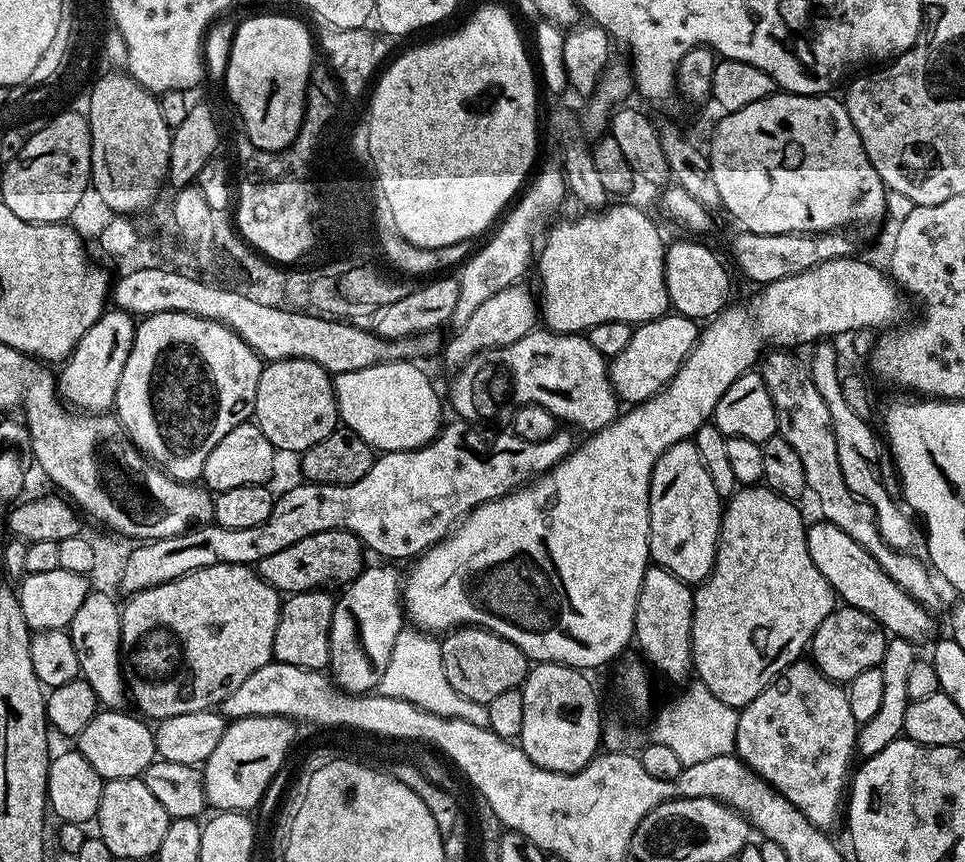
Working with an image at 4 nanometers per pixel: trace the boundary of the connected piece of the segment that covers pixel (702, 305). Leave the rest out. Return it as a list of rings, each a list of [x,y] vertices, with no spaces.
[[[704,242],[692,243],[696,244],[667,245],[664,253],[664,281],[673,313],[689,316],[697,322],[707,322],[712,317],[720,315],[729,303],[728,272]]]

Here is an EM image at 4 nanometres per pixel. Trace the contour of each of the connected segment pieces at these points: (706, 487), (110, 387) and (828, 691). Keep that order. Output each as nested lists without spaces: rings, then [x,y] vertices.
[[[683,440],[670,445],[658,458],[650,478],[650,535],[648,535],[648,554],[651,563],[657,568],[664,568],[670,574],[684,581],[689,586],[699,585],[708,579],[716,561],[716,547],[720,541],[720,518],[722,515],[722,498],[714,490],[706,466],[698,454],[692,440]]]
[[[113,307],[102,313],[98,322],[94,322],[94,326],[82,334],[67,360],[63,361],[61,368],[64,369],[58,372],[59,395],[73,409],[88,414],[104,414],[115,405],[118,378],[122,378],[122,366],[126,366],[126,358],[130,358],[136,325],[132,313]]]
[[[801,658],[795,660],[773,684],[758,694],[758,698],[754,698],[754,702],[747,704],[740,712],[736,747],[748,762],[789,760],[792,763],[792,776],[788,772],[781,774],[779,791],[807,816],[811,824],[821,830],[828,830],[836,811],[839,808],[841,811],[846,796],[846,785],[850,780],[848,763],[852,760],[852,752],[854,756],[857,751],[857,735],[858,725],[850,711],[847,691],[837,681],[825,678],[815,664]]]

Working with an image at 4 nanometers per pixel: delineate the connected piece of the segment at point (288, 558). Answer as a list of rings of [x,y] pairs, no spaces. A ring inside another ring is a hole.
[[[335,528],[322,534],[310,534],[310,538],[302,538],[302,542],[294,542],[294,546],[286,546],[286,550],[270,554],[270,558],[262,558],[258,571],[262,579],[281,594],[315,592],[327,589],[327,584],[347,585],[358,573],[364,571],[364,556],[366,549],[353,532]]]

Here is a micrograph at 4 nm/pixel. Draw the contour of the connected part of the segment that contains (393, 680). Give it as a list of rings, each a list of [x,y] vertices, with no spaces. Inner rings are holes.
[[[416,630],[408,631],[400,631],[394,642],[394,660],[390,660],[386,674],[382,674],[378,685],[379,695],[405,700],[436,716],[447,716],[449,720],[465,720],[474,726],[488,727],[487,707],[478,702],[470,702],[470,698],[462,698],[462,694],[458,694],[458,690],[446,682],[442,664],[438,664],[439,643],[431,635]]]

